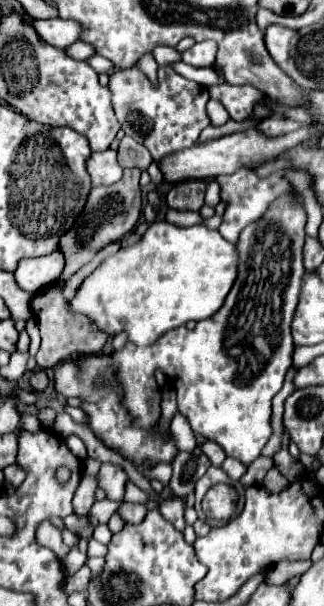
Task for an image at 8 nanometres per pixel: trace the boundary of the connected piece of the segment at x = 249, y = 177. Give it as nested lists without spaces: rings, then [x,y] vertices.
[[[240,169],[240,171],[236,171],[236,175],[218,177],[218,181],[220,181],[220,187],[222,187],[222,199],[228,201],[224,221],[222,221],[218,231],[230,243],[238,241],[238,233],[240,233],[240,229],[244,229],[244,225],[250,225],[252,221],[256,221],[256,217],[260,217],[260,213],[264,213],[264,209],[268,207],[268,201],[274,201],[280,193],[290,189],[288,181],[282,177],[282,171],[272,173],[266,179],[258,179],[252,169]]]

